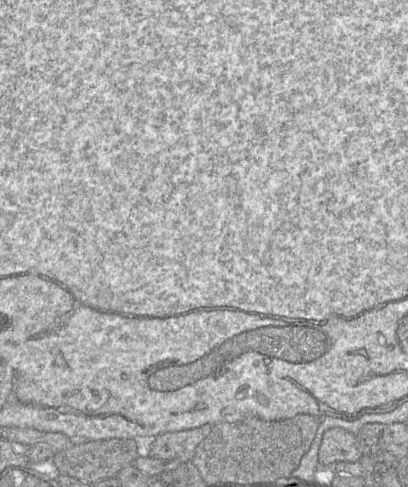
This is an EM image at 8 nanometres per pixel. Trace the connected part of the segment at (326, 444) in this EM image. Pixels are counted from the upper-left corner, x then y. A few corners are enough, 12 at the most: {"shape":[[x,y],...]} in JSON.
{"shape":[[341,427],[324,432],[320,466],[355,462],[361,456],[356,435]]}

